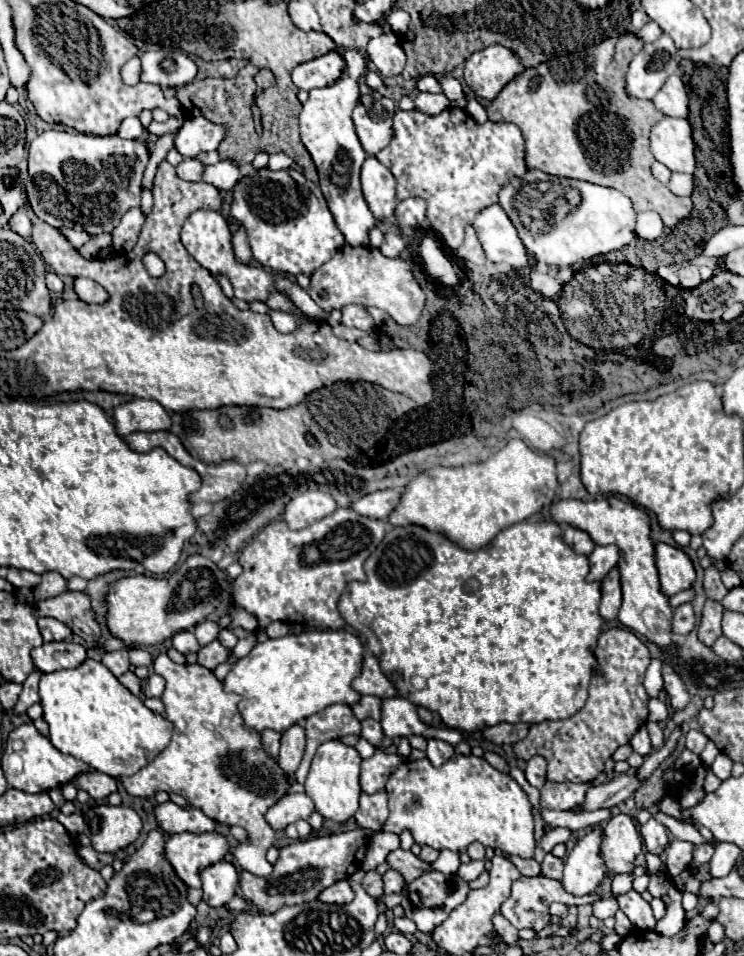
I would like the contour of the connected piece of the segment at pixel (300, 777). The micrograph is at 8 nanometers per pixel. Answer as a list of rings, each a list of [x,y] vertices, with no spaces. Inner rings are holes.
[[[332,704],[332,706],[324,708],[322,712],[306,718],[304,730],[306,730],[306,752],[300,762],[300,768],[294,774],[296,782],[300,782],[300,784],[306,780],[306,774],[308,774],[316,748],[328,740],[336,740],[346,734],[360,736],[360,720],[354,718],[354,712],[350,710],[350,706]]]

